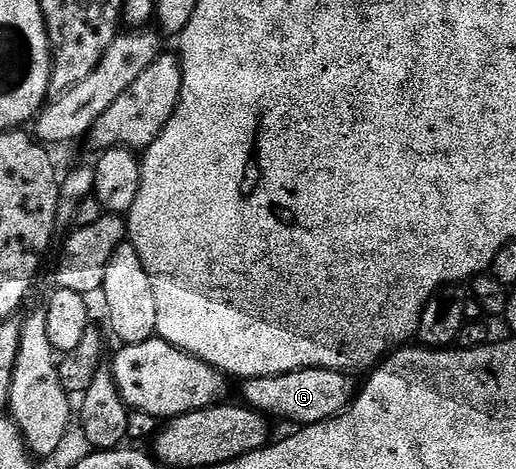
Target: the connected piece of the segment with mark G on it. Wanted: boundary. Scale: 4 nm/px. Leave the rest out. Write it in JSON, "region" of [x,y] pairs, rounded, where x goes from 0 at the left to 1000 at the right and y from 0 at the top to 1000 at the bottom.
{"region":[[[595,785],[574,789],[554,797],[533,802],[502,802],[500,806],[479,806],[465,817],[465,855],[481,866],[484,874],[500,874],[502,881],[519,887],[523,893],[547,891],[552,900],[570,900],[570,910],[601,908],[632,900],[638,891],[665,881],[682,859],[694,829],[694,817],[684,817],[686,800],[665,789],[620,789],[618,785]]]}

